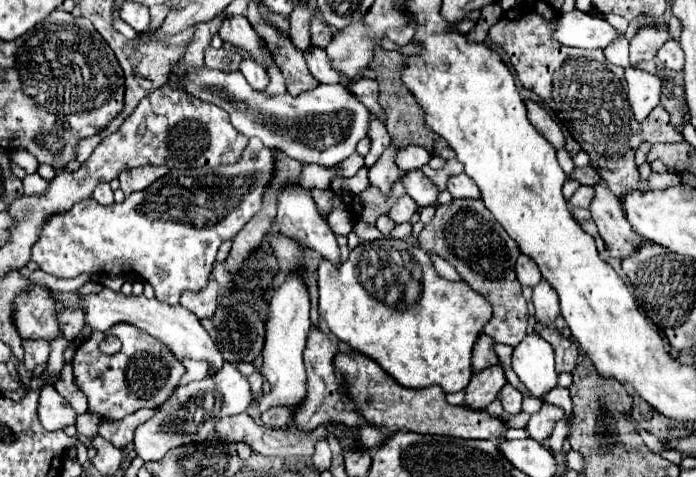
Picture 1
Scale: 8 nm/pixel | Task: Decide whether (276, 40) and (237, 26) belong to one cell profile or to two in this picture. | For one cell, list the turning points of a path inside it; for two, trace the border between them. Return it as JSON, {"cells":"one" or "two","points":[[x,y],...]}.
{"cells":"two","points":[[243,15],[249,21],[250,27],[253,27],[253,30],[257,32],[268,46],[268,51],[270,51],[274,63]]}

